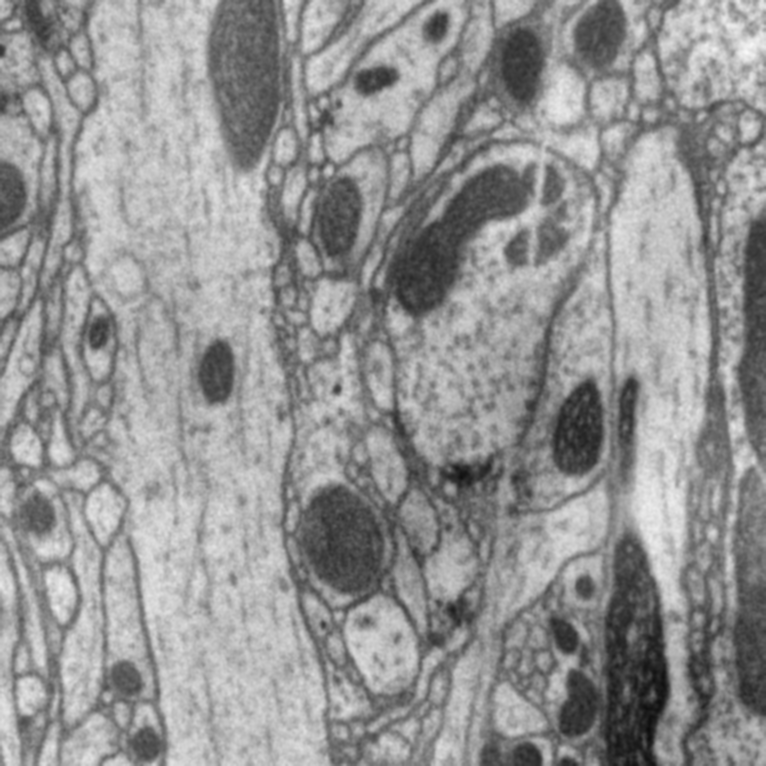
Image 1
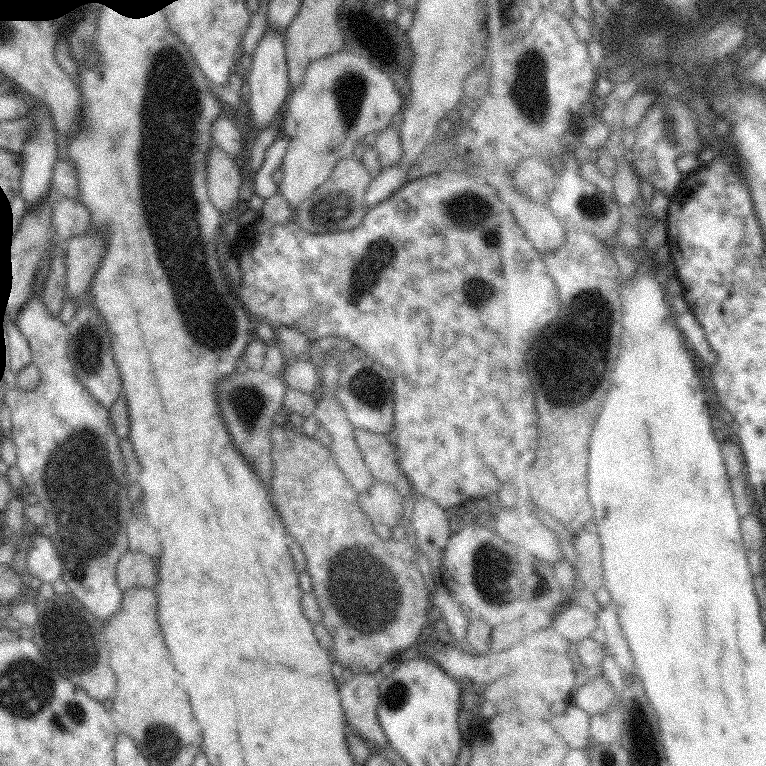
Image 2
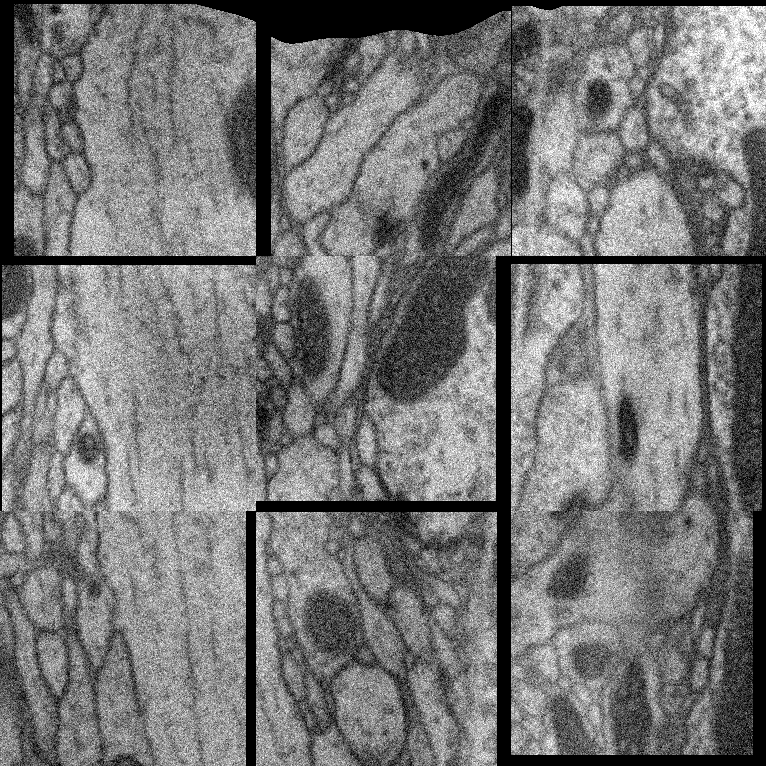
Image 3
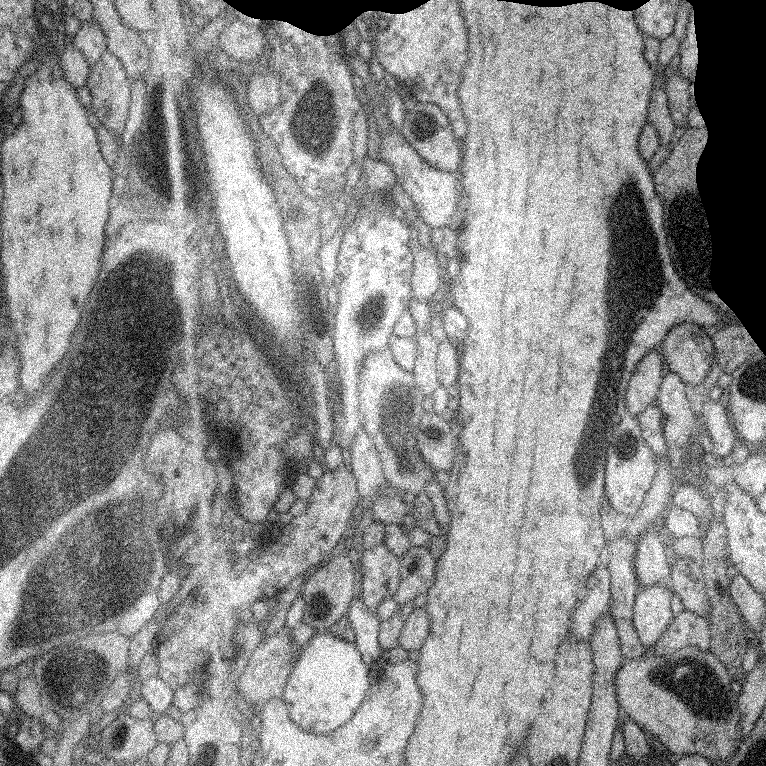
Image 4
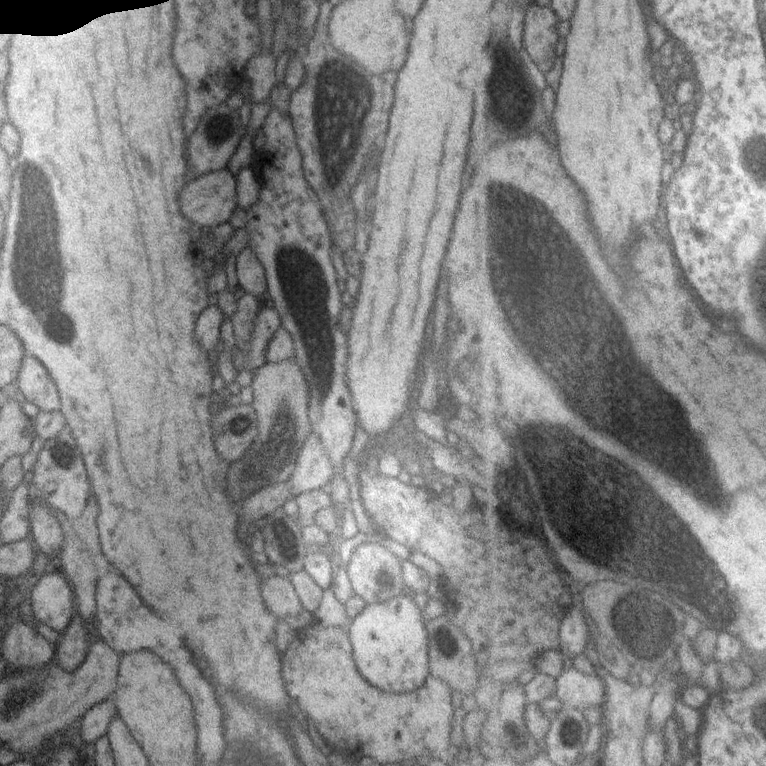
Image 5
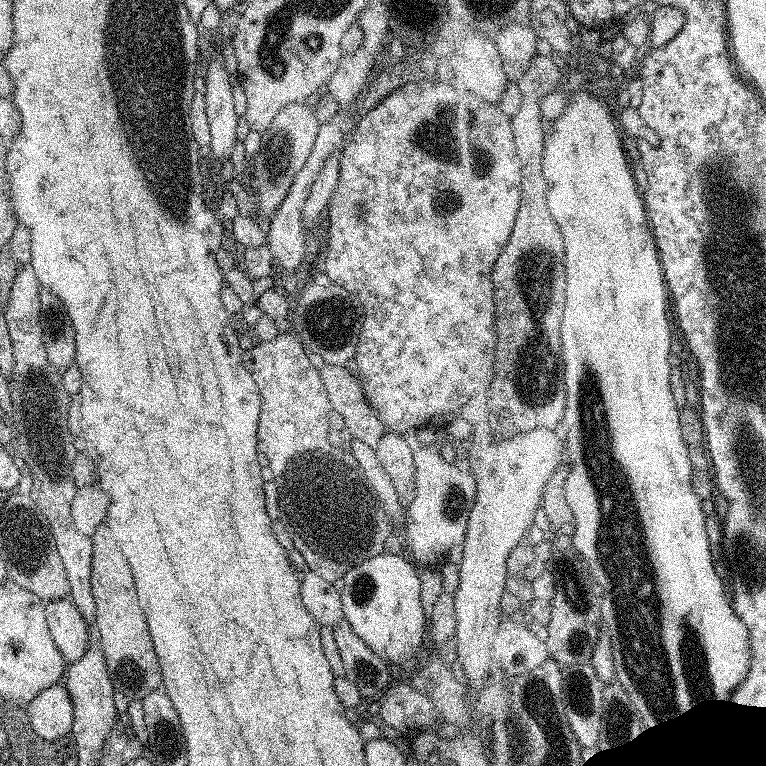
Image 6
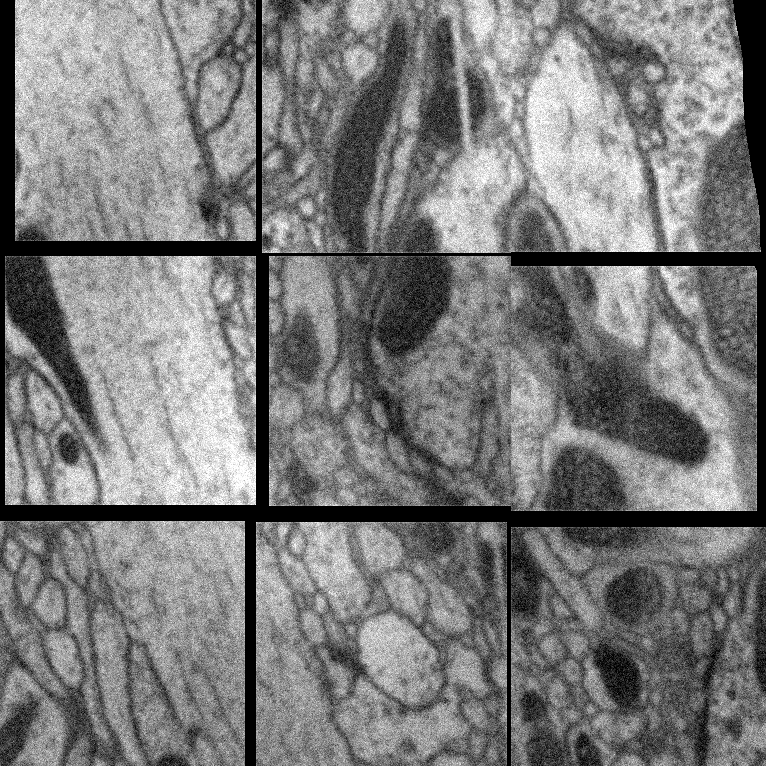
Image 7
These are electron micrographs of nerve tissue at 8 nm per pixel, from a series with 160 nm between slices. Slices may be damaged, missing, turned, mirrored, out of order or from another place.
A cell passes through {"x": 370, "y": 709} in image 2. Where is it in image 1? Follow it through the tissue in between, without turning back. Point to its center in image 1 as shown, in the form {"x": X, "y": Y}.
{"x": 318, "y": 616}

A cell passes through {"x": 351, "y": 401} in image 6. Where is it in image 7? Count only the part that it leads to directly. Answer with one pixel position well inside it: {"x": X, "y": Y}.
{"x": 382, "y": 550}

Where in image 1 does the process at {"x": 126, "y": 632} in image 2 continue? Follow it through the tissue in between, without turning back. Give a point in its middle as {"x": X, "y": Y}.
{"x": 130, "y": 675}

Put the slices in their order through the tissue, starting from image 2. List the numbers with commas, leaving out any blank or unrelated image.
2, 6, 1, 3, 7, 4, 5

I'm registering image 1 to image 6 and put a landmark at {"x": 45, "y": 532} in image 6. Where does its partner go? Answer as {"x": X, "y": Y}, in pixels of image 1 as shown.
{"x": 57, "y": 518}

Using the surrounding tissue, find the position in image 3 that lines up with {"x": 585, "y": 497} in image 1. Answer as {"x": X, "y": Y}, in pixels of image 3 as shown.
{"x": 569, "y": 560}

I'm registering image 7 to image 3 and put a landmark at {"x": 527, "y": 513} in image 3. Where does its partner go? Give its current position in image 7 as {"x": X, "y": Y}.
{"x": 518, "y": 454}

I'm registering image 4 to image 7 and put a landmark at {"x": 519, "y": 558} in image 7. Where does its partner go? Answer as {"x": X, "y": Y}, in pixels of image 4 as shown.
{"x": 194, "y": 610}

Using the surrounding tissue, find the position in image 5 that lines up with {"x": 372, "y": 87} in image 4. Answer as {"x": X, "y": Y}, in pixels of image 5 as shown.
{"x": 275, "y": 67}

